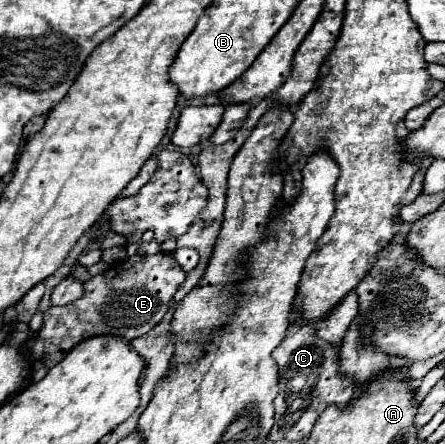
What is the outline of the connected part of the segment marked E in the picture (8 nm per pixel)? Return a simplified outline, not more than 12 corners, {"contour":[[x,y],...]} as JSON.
{"contour":[[132,255],[48,309],[30,347],[50,371],[96,335],[132,341],[162,321],[186,275]]}

